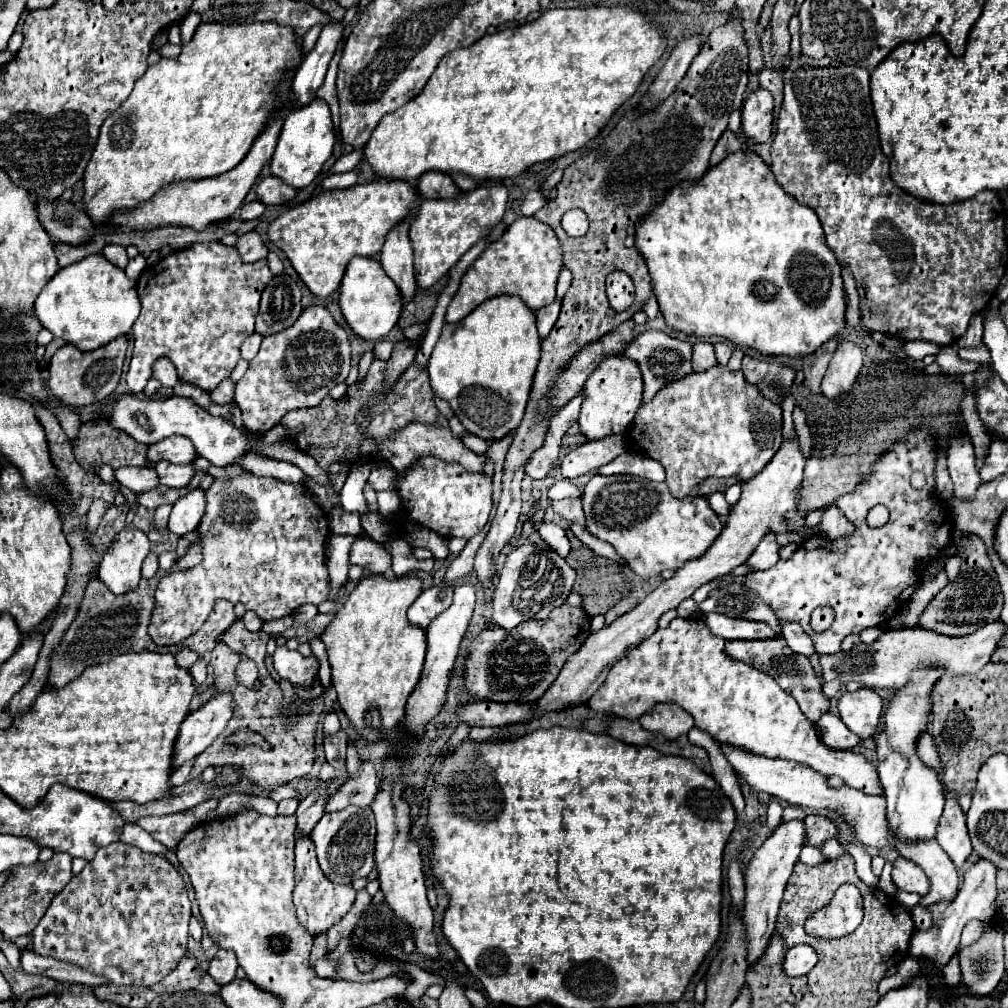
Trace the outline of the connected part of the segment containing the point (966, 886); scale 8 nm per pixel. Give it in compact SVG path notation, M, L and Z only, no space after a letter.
M979 858L965 874L963 874L963 884L955 896L955 900L945 908L941 918L929 928L929 930L917 930L917 934L911 938L911 956L913 958L927 958L931 964L935 964L941 972L949 964L949 960L955 956L959 950L959 936L969 920L987 920L995 914L995 896L997 896L997 886L995 886L995 864L987 858Z

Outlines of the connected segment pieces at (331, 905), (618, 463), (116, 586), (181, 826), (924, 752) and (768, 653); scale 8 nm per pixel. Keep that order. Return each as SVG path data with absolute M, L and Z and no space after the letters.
M301 836L295 840L295 880L297 880L297 886L293 892L293 900L297 908L297 918L299 922L307 924L307 930L311 930L313 936L337 924L353 906L355 890L351 886L335 884L335 882L329 882L329 878L325 878L317 862L315 844L311 836Z
M621 454L615 460L611 460L609 464L601 466L597 470L603 476L611 476L611 474L631 474L631 476L643 476L655 482L663 482L665 480L665 470L659 462L645 458L641 454Z
M131 522L115 536L103 556L97 578L111 588L113 594L135 590L141 578L141 564L149 554L149 538Z
M179 812L179 814L169 814L169 816L141 818L137 824L145 832L149 832L157 842L175 850L183 834L187 834L199 824L199 818L195 818L191 812Z
M923 734L923 738L919 740L919 746L917 746L917 754L919 758L923 758L923 762L933 768L933 770L941 770L941 758L937 756L937 744L933 740L931 734Z
M773 638L773 640L735 640L735 642L725 642L725 654L733 660L739 660L739 662L747 662L751 666L755 666L757 670L763 670L767 674L771 674L775 678L775 682L787 692L791 694L801 712L811 720L811 722L817 722L821 718L823 712L829 710L829 700L827 696L823 694L821 690L821 682L817 680L815 672L813 672L813 666L809 662L807 656L803 654L795 654L787 642L783 638Z

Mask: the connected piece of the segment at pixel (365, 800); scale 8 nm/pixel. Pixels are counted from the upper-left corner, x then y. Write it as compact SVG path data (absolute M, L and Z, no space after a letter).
M363 762L359 772L353 778L349 778L345 786L339 788L339 792L335 792L335 796L329 798L325 812L337 812L351 804L369 808L375 794L377 794L377 770L371 762Z

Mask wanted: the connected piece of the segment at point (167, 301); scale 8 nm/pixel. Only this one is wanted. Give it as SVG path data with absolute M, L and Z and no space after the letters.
M221 242L193 244L185 250L171 252L153 266L147 266L137 280L137 292L141 298L141 314L133 326L133 356L127 372L127 384L133 394L143 392L147 380L151 378L151 368L157 358L169 358L177 368L181 382L195 384L207 392L215 390L225 378L231 376L239 362L241 342L253 334L259 294L263 286L273 278L267 260L255 264L245 264L239 260L239 252L233 246L223 246Z

